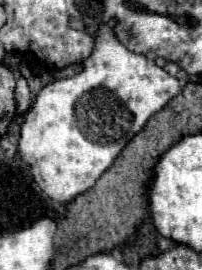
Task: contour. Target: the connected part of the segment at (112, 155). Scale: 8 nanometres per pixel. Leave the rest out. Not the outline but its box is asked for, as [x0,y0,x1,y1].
[19,24,181,204]

